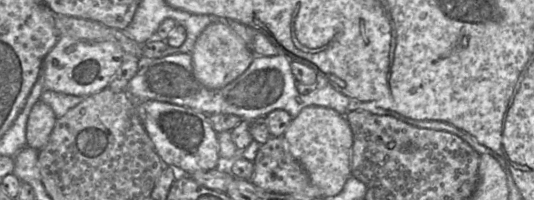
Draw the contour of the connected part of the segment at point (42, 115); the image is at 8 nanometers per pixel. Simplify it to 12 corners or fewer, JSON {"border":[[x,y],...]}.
{"border":[[37,101],[28,116],[26,146],[41,150],[57,117]]}

